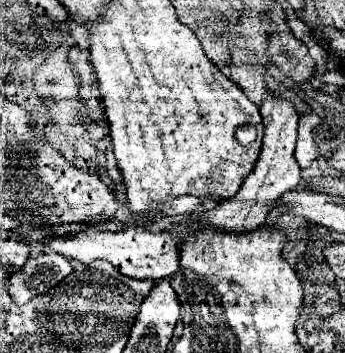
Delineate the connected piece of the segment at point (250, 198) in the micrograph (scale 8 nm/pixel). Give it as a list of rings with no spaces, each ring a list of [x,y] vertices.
[[[268,94],[264,104],[260,106],[260,114],[264,124],[260,158],[252,174],[240,186],[238,194],[230,200],[224,200],[220,206],[204,214],[204,222],[208,222],[208,226],[212,224],[224,232],[250,232],[266,222],[272,202],[276,202],[284,192],[294,190],[302,182],[300,166],[296,164],[296,158],[294,158],[296,136],[298,136],[298,114],[294,110],[294,104]]]

